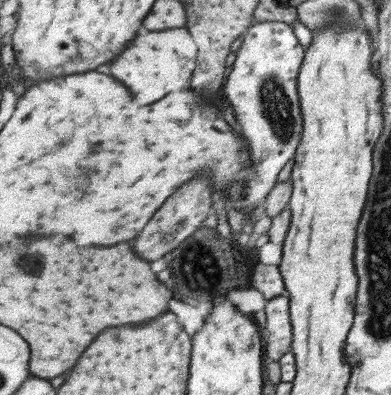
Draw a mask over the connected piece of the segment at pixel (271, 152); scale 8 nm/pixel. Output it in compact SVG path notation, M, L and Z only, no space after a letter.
M255 22L243 34L243 43L236 52L236 60L232 64L231 73L227 76L224 92L227 100L234 108L235 116L243 128L245 140L249 144L249 152L253 158L253 180L248 178L244 192L244 206L240 212L250 213L264 202L269 191L277 184L277 176L281 169L295 156L301 140L303 119L298 96L298 74L304 59L303 46L297 41L293 27L286 22Z

